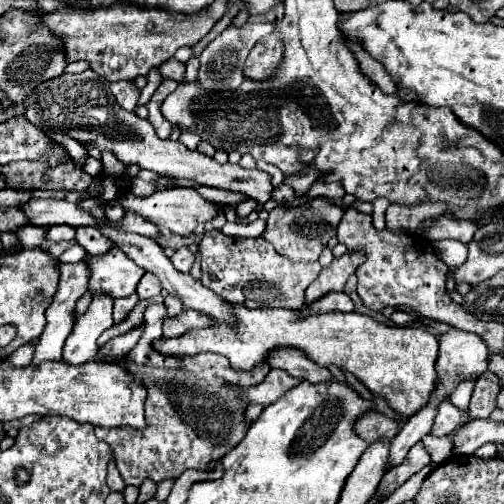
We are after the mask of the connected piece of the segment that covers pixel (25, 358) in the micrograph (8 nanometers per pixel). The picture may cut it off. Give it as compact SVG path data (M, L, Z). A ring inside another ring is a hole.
M30 343L24 345L24 347L20 347L20 349L16 349L14 355L10 355L10 363L12 363L12 365L18 365L18 367L30 365L34 351L35 346Z

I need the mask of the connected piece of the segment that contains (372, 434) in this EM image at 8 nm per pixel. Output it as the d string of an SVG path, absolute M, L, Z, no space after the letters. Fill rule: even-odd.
M370 411L370 413L366 413L358 419L356 431L368 443L374 443L374 441L380 441L380 439L392 441L398 433L398 425L390 417L382 415L378 411Z

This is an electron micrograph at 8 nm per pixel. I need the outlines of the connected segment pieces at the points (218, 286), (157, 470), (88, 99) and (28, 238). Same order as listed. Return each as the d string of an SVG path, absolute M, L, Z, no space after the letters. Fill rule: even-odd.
M220 230L204 233L200 241L202 285L218 291L226 301L244 305L248 309L300 309L304 305L306 287L318 277L320 263L292 261L280 253L266 239L232 239Z
M200 353L196 357L180 355L178 359L182 361L182 365L178 369L156 369L156 371L150 367L144 367L144 365L130 363L130 361L126 363L126 369L130 371L132 379L136 383L144 385L148 391L146 427L144 429L138 431L132 427L95 428L96 437L104 439L112 447L116 467L118 467L122 479L126 481L126 485L140 487L144 479L152 479L156 483L164 481L164 479L176 479L186 469L212 471L216 467L216 463L226 455L226 447L228 447L228 451L232 451L248 431L248 427L246 427L246 403L242 403L238 399L236 389L238 387L246 389L246 387L254 387L254 385L262 383L262 379L270 371L268 363L258 363L250 371L236 371L230 367L226 357L214 355L214 353Z
M86 69L78 75L62 73L58 79L50 79L34 89L34 95L26 99L26 115L30 123L34 123L40 131L58 131L76 139L78 143L88 143L98 147L100 151L112 151L124 165L140 165L142 169L172 175L178 179L194 179L206 187L218 187L242 193L258 203L266 203L272 197L270 175L258 169L244 169L240 165L220 165L212 157L202 155L198 151L190 151L180 141L160 139L150 125L150 121L140 119L136 113L122 111L110 93L110 83L102 79L102 75ZM120 119L122 119L122 135L120 135Z
M26 225L22 227L22 231L16 231L18 239L22 241L24 247L28 249L34 249L34 247L40 247L42 241L44 241L44 235L46 235L46 229L38 227L38 225Z

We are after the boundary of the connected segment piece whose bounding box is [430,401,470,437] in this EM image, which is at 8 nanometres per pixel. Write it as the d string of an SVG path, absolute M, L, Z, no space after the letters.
M442 401L438 405L438 413L436 413L436 419L434 419L434 425L430 429L430 435L434 437L444 437L448 435L456 425L460 423L466 423L470 417L468 413L462 413L458 407L454 407L450 401Z

